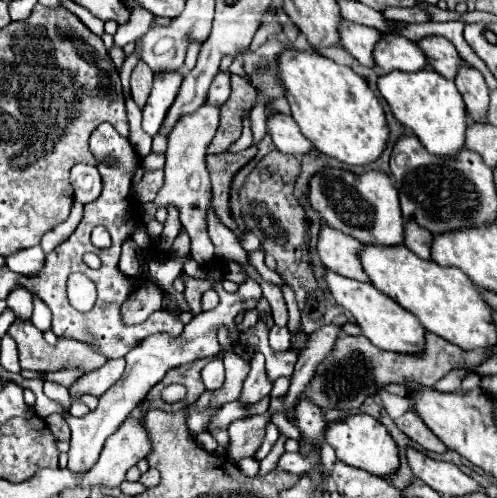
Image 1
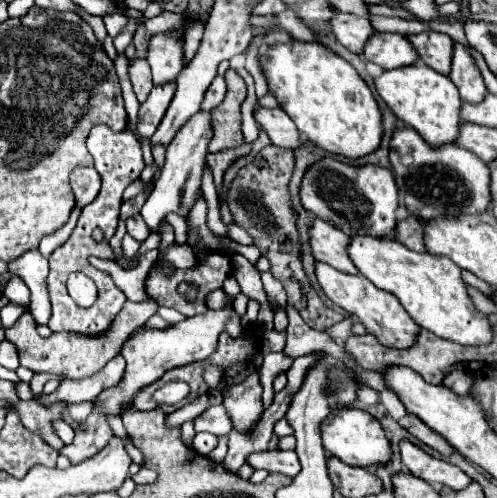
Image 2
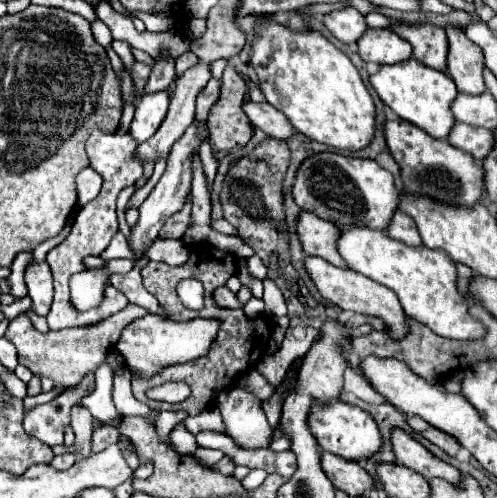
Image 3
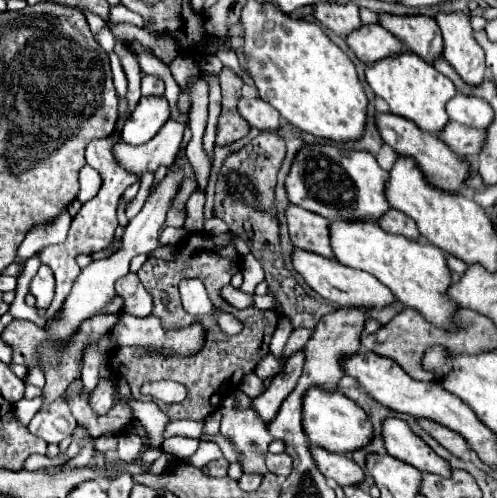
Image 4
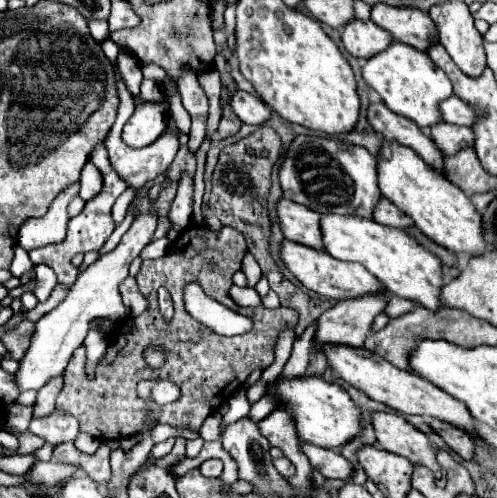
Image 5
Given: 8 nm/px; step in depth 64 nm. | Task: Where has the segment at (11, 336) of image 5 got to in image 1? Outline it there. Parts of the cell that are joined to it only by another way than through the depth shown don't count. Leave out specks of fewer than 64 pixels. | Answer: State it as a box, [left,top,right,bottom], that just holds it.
[8,284,162,374]

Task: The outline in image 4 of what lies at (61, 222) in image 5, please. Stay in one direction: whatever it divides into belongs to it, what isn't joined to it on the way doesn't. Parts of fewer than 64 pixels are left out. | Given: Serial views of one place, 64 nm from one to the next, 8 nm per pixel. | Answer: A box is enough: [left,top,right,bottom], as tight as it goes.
[16,212,72,262]

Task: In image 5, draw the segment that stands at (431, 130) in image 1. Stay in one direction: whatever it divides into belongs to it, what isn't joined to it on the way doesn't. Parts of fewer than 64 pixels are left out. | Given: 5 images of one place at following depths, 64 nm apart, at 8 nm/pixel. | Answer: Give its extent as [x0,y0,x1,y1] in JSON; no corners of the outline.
[362,42,452,130]

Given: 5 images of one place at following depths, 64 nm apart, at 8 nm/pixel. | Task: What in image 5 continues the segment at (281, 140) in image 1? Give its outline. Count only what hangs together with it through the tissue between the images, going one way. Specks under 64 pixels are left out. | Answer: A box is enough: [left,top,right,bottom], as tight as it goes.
[230,88,270,126]

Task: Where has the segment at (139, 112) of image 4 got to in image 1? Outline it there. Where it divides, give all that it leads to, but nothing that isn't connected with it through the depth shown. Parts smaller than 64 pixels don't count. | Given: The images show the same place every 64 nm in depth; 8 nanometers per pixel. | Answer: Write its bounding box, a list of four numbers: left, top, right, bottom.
[142,72,182,136]

